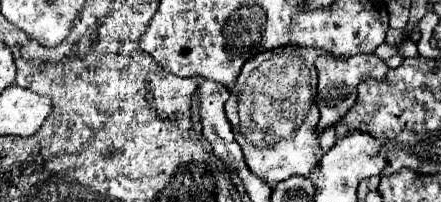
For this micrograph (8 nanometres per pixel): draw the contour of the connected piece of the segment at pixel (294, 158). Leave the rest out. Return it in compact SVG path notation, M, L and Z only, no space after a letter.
M309 108L309 112L305 112L305 120L301 120L301 128L297 128L297 132L293 132L293 136L285 136L285 140L273 140L273 144L249 144L249 140L245 140L245 136L235 136L239 140L239 146L243 148L243 156L245 162L249 166L249 170L263 180L269 180L269 184L277 184L289 176L311 176L317 164L315 152L319 150L319 136L317 136L317 120L319 120L319 112L317 108Z

